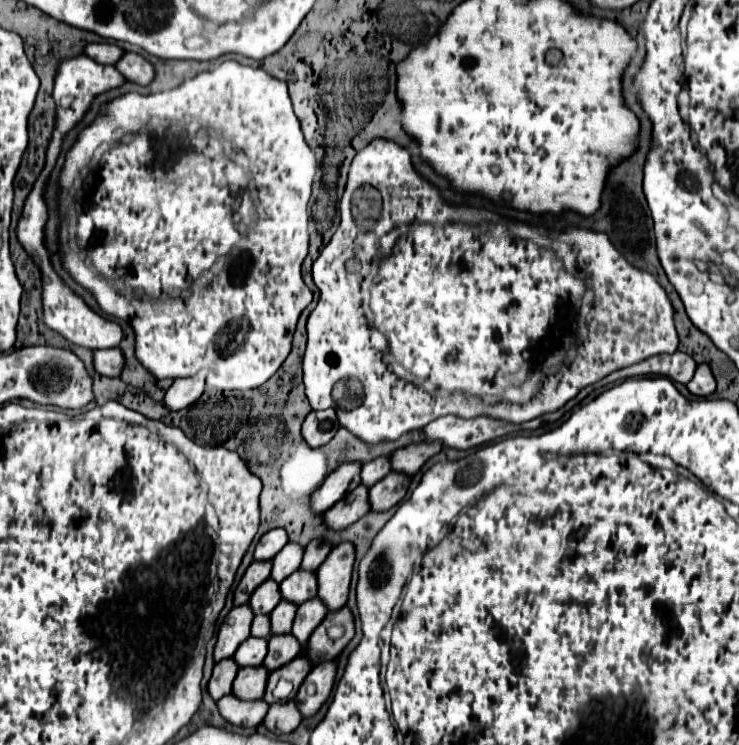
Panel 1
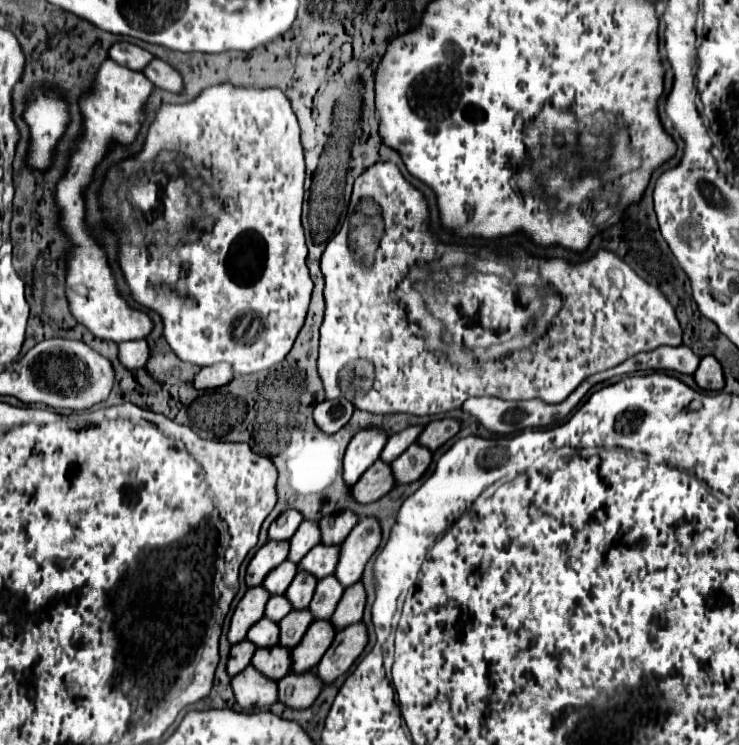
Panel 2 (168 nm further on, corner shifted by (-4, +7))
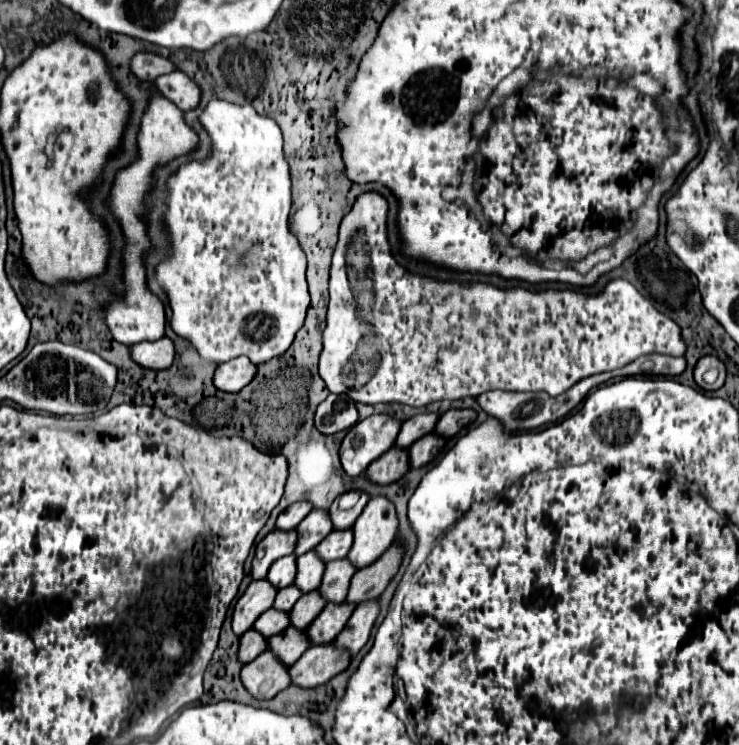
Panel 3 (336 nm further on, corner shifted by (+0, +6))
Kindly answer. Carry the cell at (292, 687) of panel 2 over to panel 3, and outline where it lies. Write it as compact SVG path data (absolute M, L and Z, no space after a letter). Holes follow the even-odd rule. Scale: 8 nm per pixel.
M320 644L310 646L302 658L290 666L292 684L300 688L314 688L320 684L326 684L336 674L344 672L350 664L350 654L338 646Z

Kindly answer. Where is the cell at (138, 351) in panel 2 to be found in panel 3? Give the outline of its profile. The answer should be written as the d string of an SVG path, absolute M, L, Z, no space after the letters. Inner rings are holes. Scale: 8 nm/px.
M166 336L156 340L156 342L134 344L134 346L130 346L130 352L132 352L134 362L138 362L140 366L150 368L150 370L170 368L174 362L174 356L176 356L174 342Z

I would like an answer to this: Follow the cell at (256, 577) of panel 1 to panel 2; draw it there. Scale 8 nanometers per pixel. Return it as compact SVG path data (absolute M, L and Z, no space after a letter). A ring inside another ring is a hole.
M268 541L264 547L258 549L254 559L250 561L246 571L246 585L258 587L272 569L276 569L282 561L286 561L286 557L288 557L288 541Z

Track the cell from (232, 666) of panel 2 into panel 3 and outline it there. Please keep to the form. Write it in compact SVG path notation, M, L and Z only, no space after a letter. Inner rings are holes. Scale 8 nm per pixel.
M250 628L246 634L240 636L240 650L238 650L238 654L240 654L240 660L242 660L244 664L252 662L252 660L254 660L256 656L260 656L266 648L268 648L268 640L266 640L260 632L256 632L254 628Z

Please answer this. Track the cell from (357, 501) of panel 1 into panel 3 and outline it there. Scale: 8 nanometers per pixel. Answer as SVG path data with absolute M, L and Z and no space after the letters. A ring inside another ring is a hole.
M392 446L392 450L386 450L380 458L376 458L376 462L372 462L372 466L368 466L366 476L378 484L390 484L394 480L400 480L408 470L408 448Z

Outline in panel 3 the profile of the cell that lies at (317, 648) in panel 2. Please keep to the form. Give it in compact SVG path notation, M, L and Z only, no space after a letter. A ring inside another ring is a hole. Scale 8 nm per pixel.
M342 602L342 604L326 604L326 608L318 614L318 618L308 626L308 638L312 644L328 644L334 642L334 638L342 632L346 626L350 614L354 612L352 602Z

